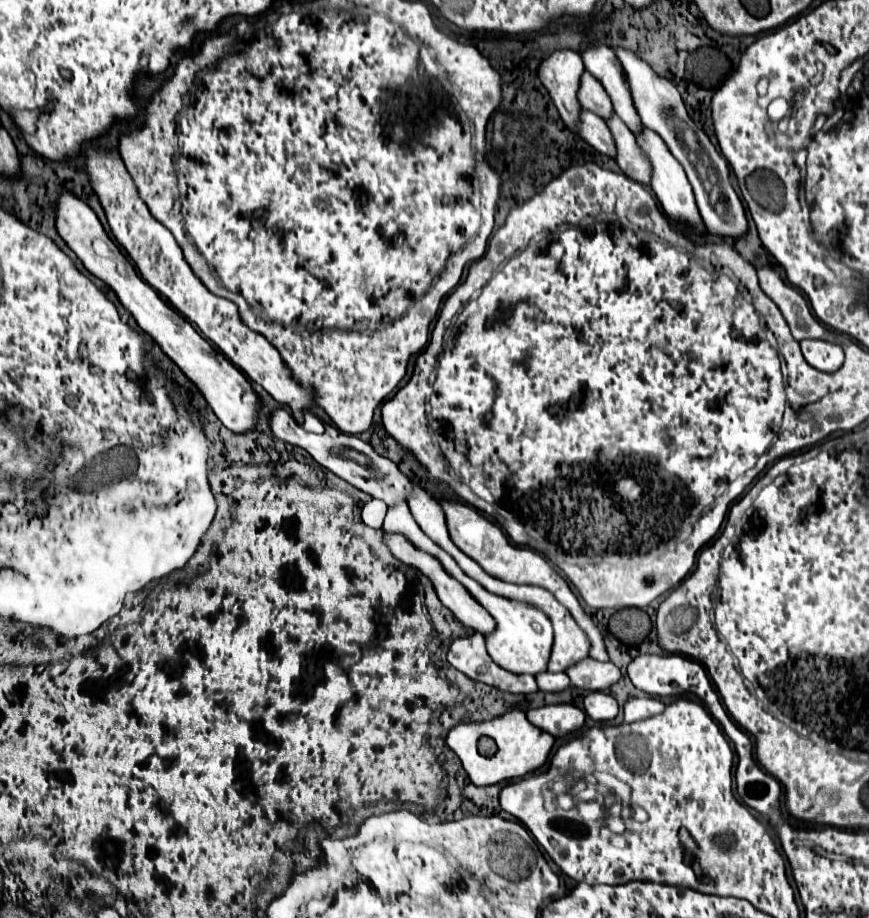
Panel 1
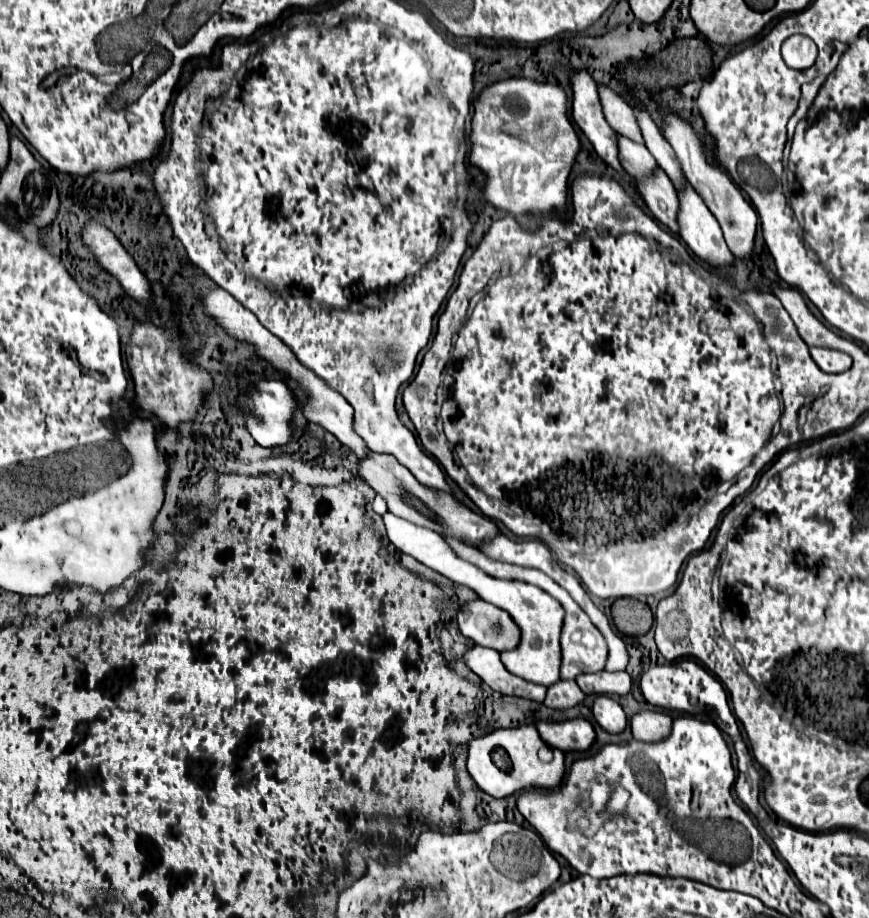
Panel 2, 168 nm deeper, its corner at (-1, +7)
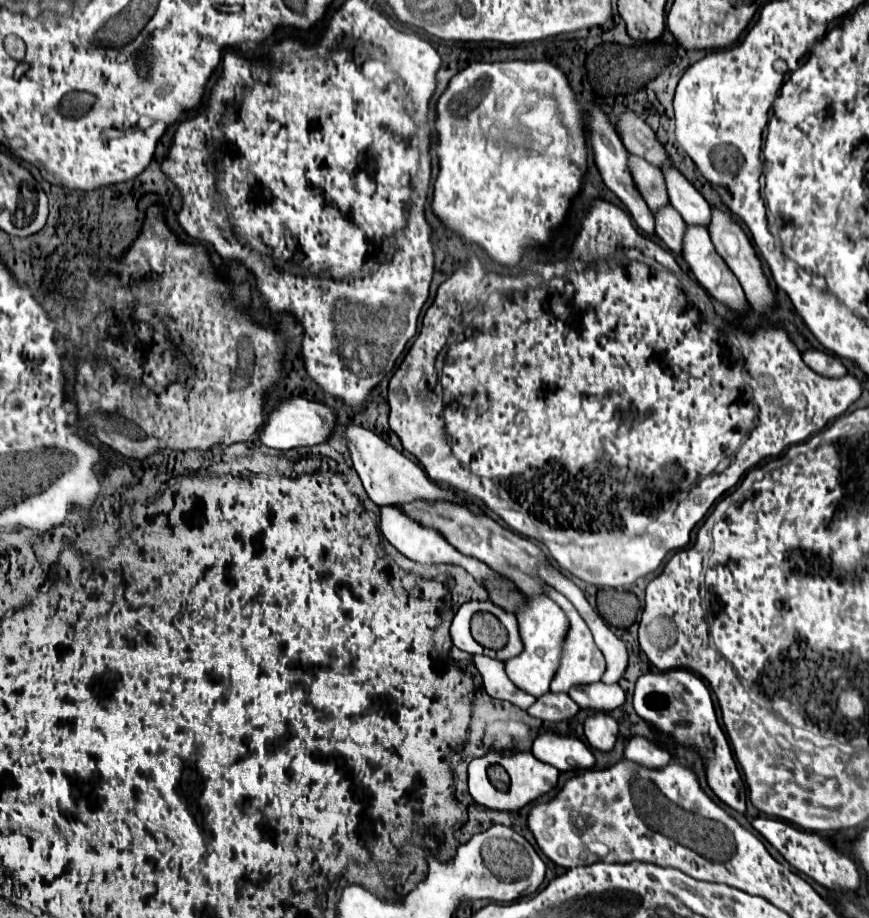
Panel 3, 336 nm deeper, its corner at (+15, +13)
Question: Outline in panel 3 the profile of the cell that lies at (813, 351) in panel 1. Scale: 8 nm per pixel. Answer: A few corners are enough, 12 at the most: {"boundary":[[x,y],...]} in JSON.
{"boundary":[[808,349],[804,363],[822,377],[844,377],[846,367],[830,353]]}

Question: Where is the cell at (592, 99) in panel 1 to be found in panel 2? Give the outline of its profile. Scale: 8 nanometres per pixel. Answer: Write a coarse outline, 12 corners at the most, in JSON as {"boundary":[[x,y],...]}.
{"boundary":[[598,83],[602,111],[616,133],[642,143],[632,109],[612,87]]}

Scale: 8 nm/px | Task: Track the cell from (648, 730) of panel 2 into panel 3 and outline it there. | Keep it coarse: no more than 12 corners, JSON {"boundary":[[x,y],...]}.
{"boundary":[[634,735],[624,751],[628,761],[664,769],[670,753]]}

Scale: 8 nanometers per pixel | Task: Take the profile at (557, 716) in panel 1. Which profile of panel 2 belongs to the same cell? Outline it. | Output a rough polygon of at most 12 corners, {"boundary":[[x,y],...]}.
{"boundary":[[584,717],[536,719],[548,745],[586,751],[596,737]]}

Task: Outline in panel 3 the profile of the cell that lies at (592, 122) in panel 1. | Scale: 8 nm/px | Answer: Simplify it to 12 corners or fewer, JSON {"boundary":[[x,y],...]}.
{"boundary":[[636,155],[628,165],[656,213],[670,205],[662,171]]}

